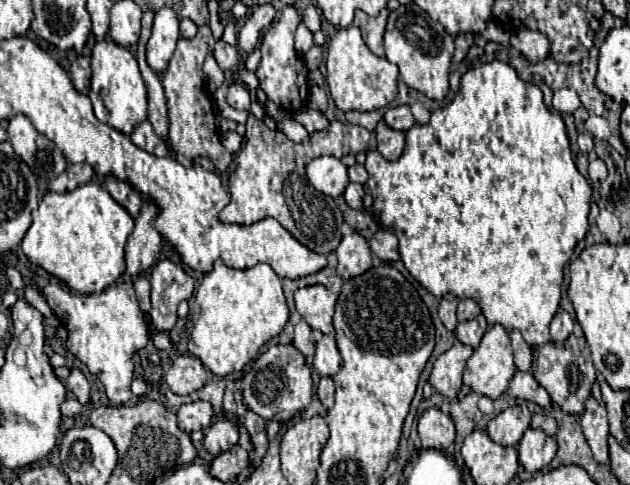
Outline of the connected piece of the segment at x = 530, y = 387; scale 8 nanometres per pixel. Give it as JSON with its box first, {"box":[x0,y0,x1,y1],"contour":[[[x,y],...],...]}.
{"box":[508,371,552,409],"contour":[[[516,371],[516,375],[512,377],[510,387],[508,387],[508,395],[516,397],[516,399],[534,401],[544,409],[550,409],[550,405],[552,405],[546,389],[542,389],[538,385],[538,381],[534,381],[534,377],[530,373],[522,373],[522,371]]]}

